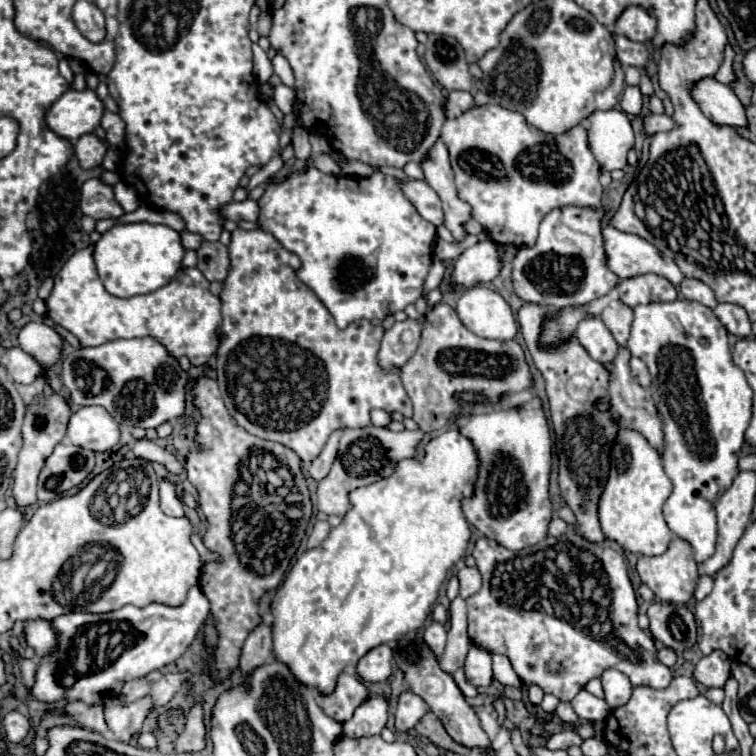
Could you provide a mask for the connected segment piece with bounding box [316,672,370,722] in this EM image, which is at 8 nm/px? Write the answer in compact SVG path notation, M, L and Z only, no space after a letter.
M342 672L338 676L334 692L326 694L326 696L316 692L316 702L330 718L334 718L338 722L346 722L354 714L354 708L358 708L358 704L362 704L362 700L366 700L366 696L370 696L370 692L358 680L358 676Z

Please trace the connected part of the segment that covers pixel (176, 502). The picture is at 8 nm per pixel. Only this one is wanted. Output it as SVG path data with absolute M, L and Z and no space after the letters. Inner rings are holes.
M160 480L160 504L162 504L162 510L170 516L184 514L184 502L178 498L176 486L170 480Z

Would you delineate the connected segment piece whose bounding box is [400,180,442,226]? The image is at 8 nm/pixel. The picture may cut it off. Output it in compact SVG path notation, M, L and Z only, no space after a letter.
M400 180L400 188L422 218L430 220L434 226L442 224L442 202L424 180Z

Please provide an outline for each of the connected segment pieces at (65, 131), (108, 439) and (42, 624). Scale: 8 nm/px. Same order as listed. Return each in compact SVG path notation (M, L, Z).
M90 88L78 92L68 90L58 98L46 114L46 124L58 136L78 140L82 134L94 132L104 114L104 102Z
M84 406L70 416L66 436L74 446L106 452L118 444L120 430L116 420L102 406Z
M28 620L24 626L24 636L26 636L26 644L34 648L34 652L38 656L50 656L56 652L58 648L58 632L54 630L50 620Z

